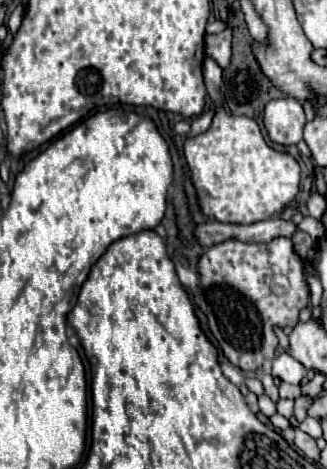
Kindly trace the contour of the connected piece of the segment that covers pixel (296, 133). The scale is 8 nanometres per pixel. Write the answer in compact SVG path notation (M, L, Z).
M293 97L269 101L265 107L265 127L269 139L279 145L293 145L303 139L305 113L303 105Z

